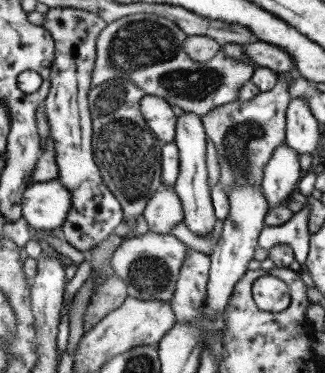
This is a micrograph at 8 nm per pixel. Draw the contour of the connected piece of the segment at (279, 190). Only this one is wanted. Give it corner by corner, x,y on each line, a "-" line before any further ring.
283,141
273,148
270,160
263,166
260,190
265,196
268,209
284,205
296,189
303,171
293,149

